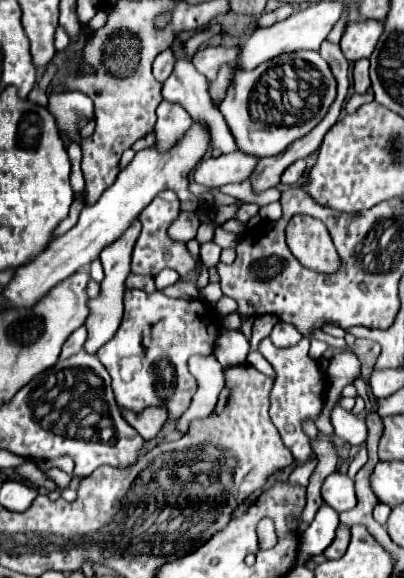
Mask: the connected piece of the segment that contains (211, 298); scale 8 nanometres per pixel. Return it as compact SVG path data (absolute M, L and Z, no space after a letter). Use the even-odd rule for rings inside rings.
M208 283L202 291L200 291L200 297L206 301L206 303L210 303L212 307L216 305L216 301L222 297L222 289L220 289L220 283Z

